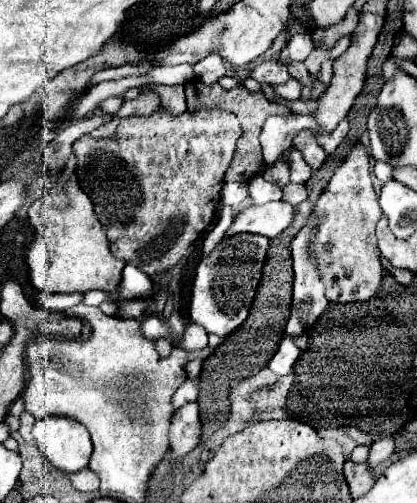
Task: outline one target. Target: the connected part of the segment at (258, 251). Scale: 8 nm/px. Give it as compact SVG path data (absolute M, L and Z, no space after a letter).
M234 234L226 236L208 256L204 256L196 266L192 284L190 320L202 326L208 334L216 334L220 338L230 336L238 326L242 326L262 276L266 250L268 240L264 236Z

